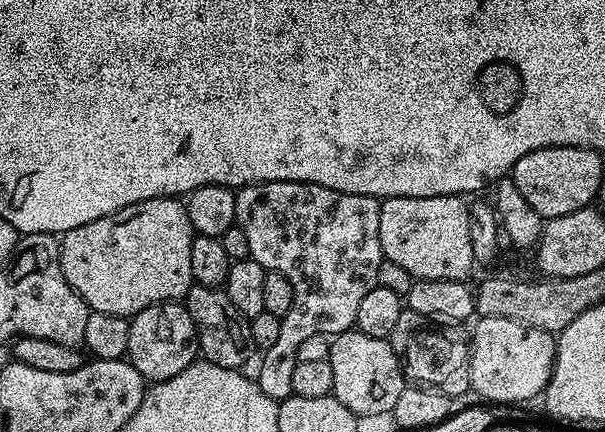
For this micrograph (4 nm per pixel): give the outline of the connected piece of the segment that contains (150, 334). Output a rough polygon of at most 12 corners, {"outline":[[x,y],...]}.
{"outline":[[182,302],[130,316],[126,358],[145,381],[196,362]]}

